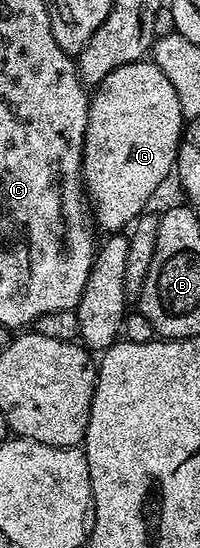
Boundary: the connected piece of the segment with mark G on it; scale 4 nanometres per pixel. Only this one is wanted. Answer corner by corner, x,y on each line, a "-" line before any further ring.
150,59
124,63
93,90
82,148
82,184
99,230
117,233
141,217
158,184
168,181
178,160
184,116
176,89

